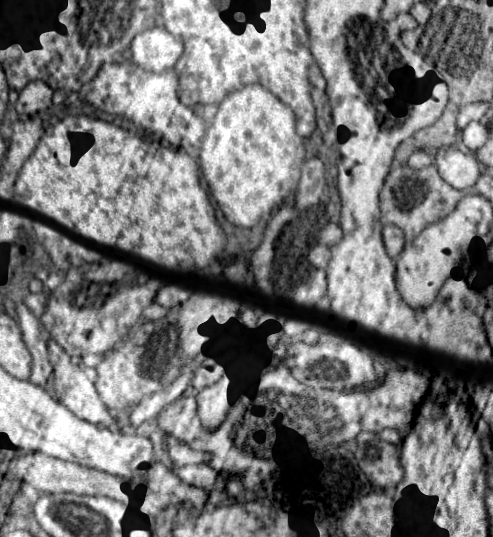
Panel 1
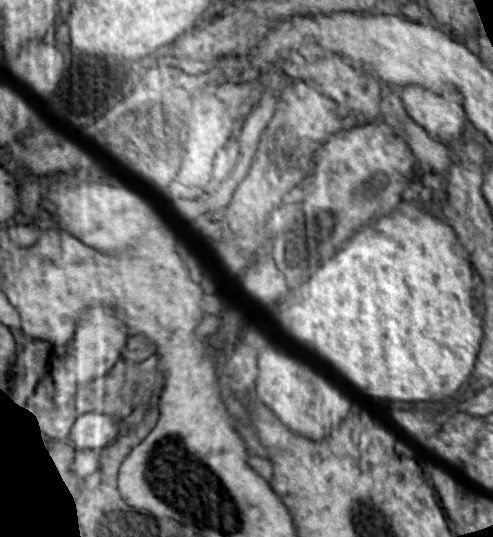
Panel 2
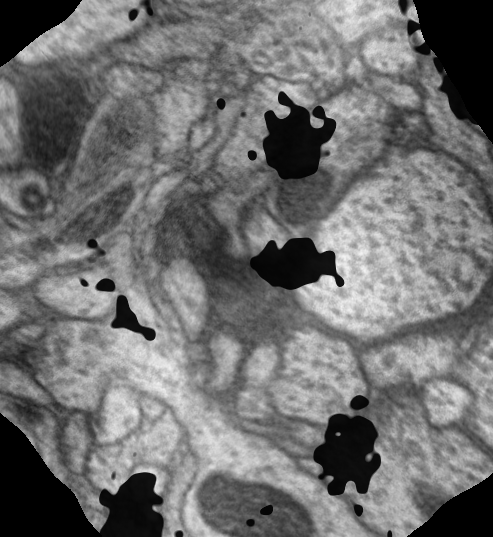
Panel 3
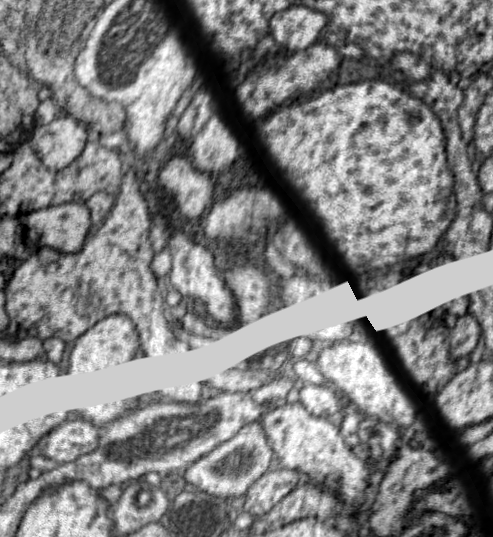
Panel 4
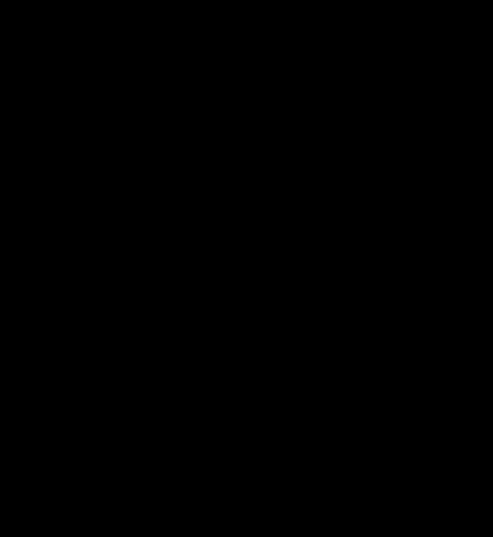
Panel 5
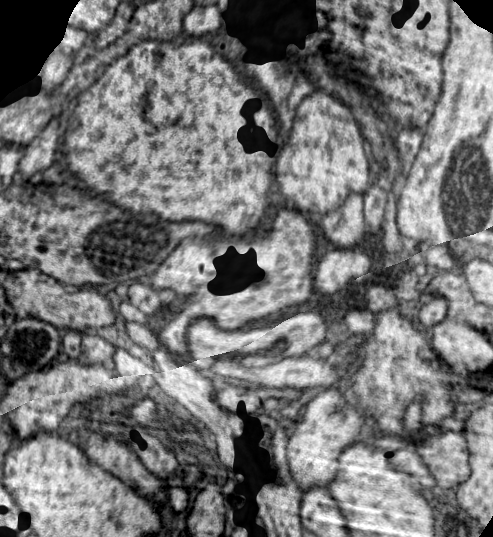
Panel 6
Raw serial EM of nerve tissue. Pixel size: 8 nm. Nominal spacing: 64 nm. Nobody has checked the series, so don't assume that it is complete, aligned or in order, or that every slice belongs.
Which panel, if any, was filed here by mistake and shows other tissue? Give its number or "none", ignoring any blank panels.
none

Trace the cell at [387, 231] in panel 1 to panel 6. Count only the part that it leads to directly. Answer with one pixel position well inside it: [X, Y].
[432, 314]

